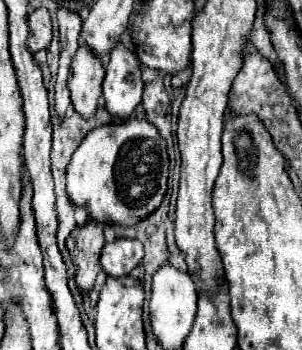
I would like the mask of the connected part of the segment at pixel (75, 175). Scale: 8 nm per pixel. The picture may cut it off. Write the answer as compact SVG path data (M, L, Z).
M129 117L123 123L101 125L99 129L91 129L87 137L81 141L79 149L73 153L67 165L67 193L73 205L81 205L89 211L89 217L103 225L135 225L143 217L151 215L163 201L167 191L167 171L169 157L165 139L159 135L157 127L147 119Z

